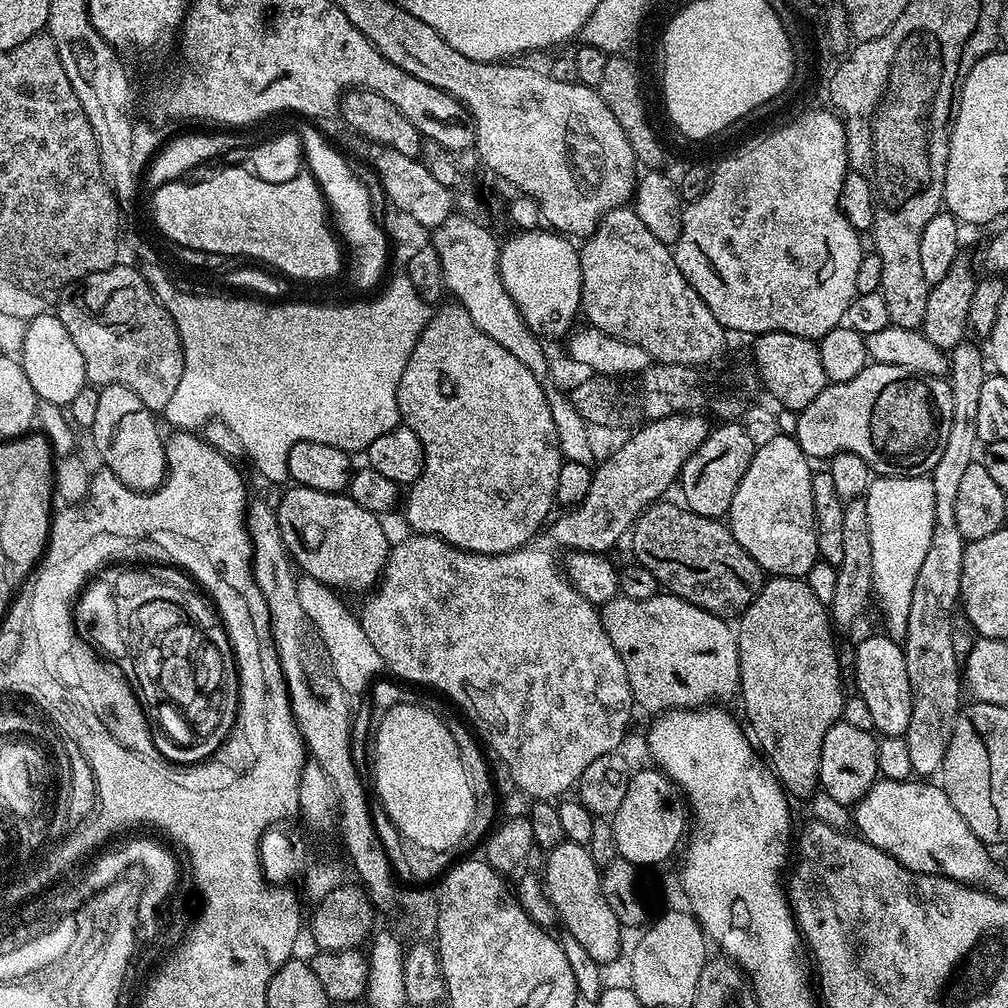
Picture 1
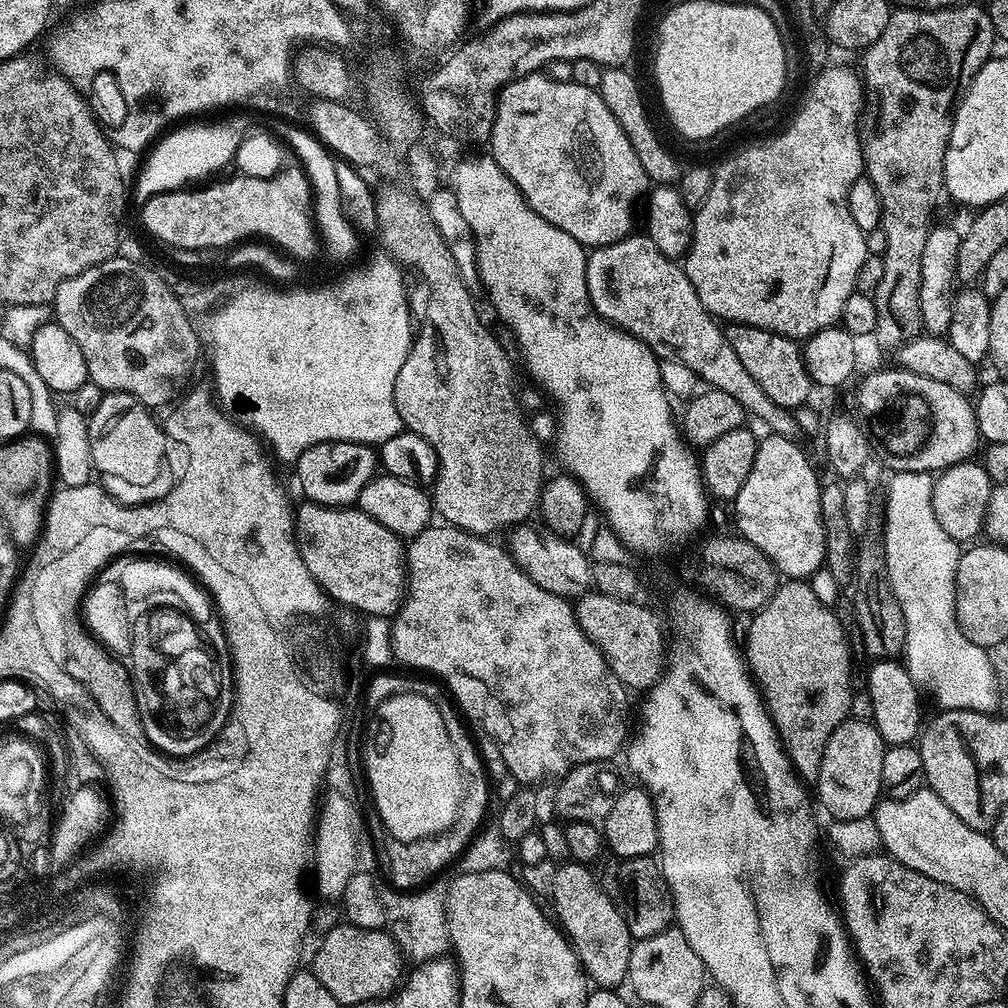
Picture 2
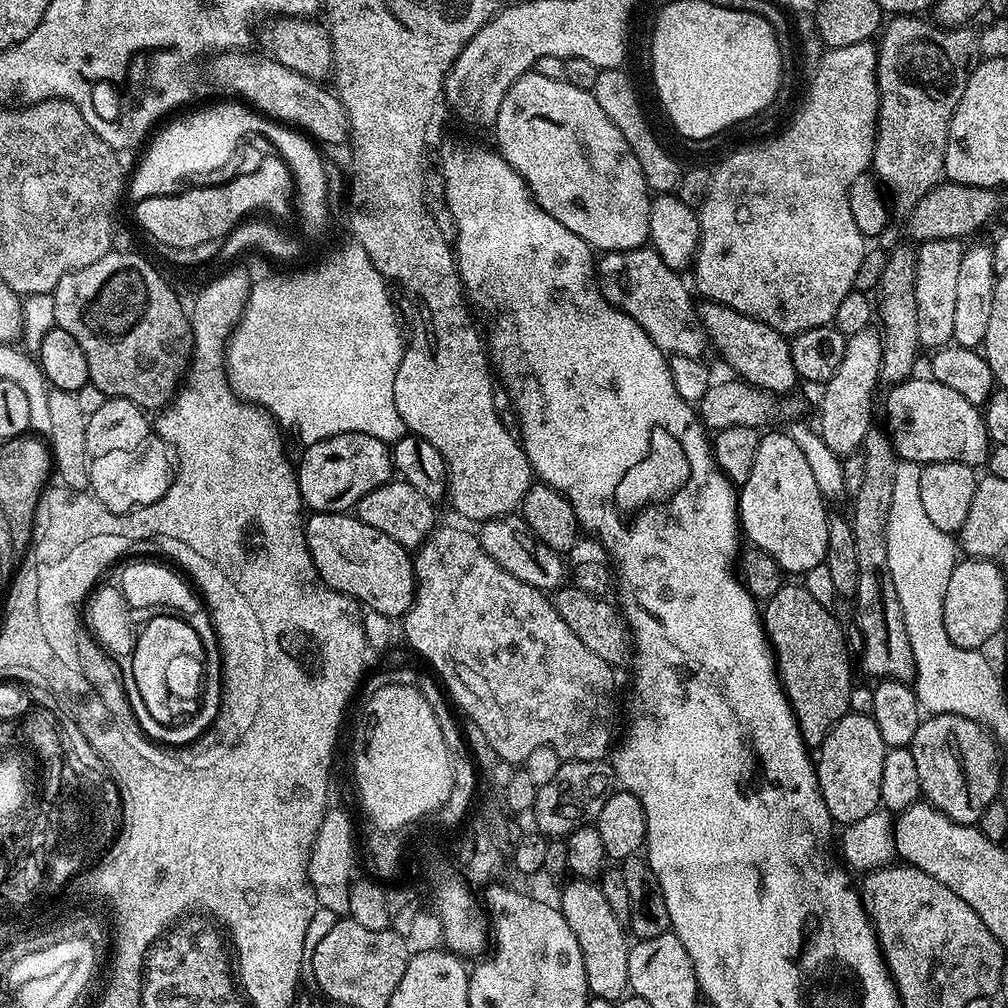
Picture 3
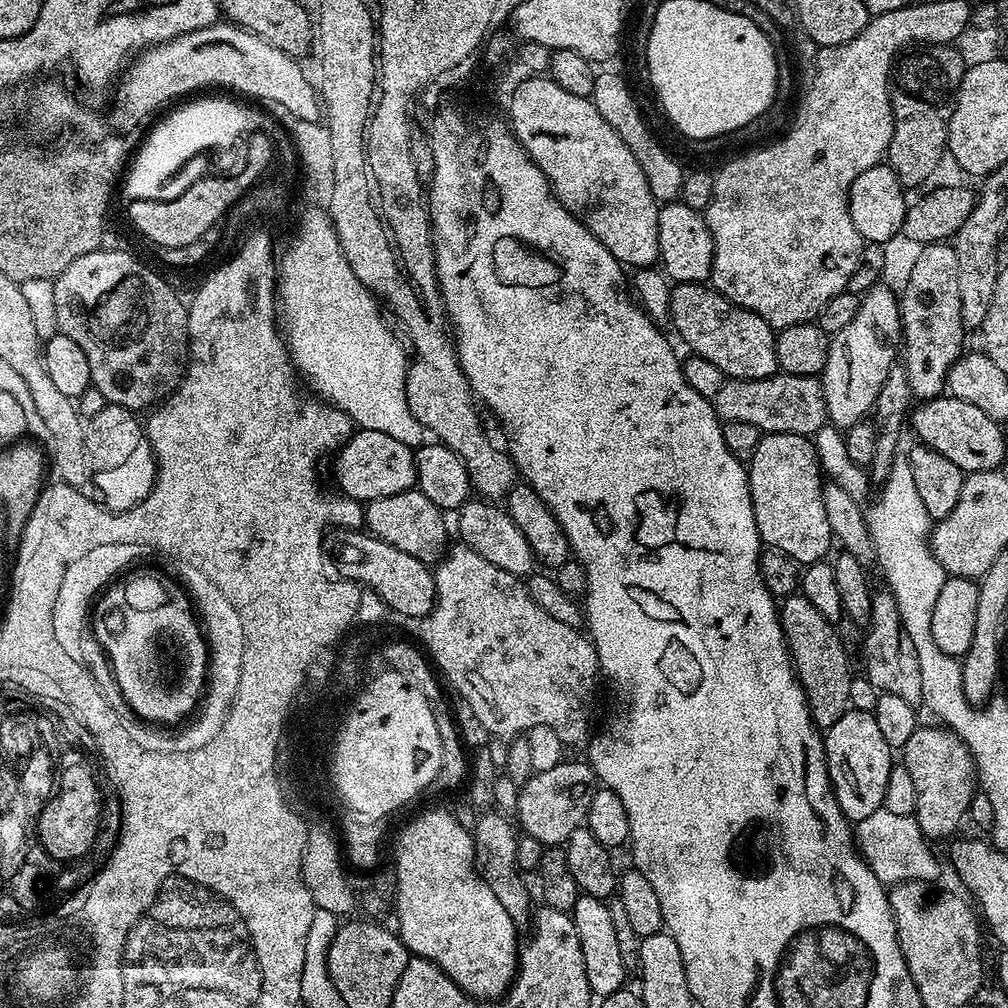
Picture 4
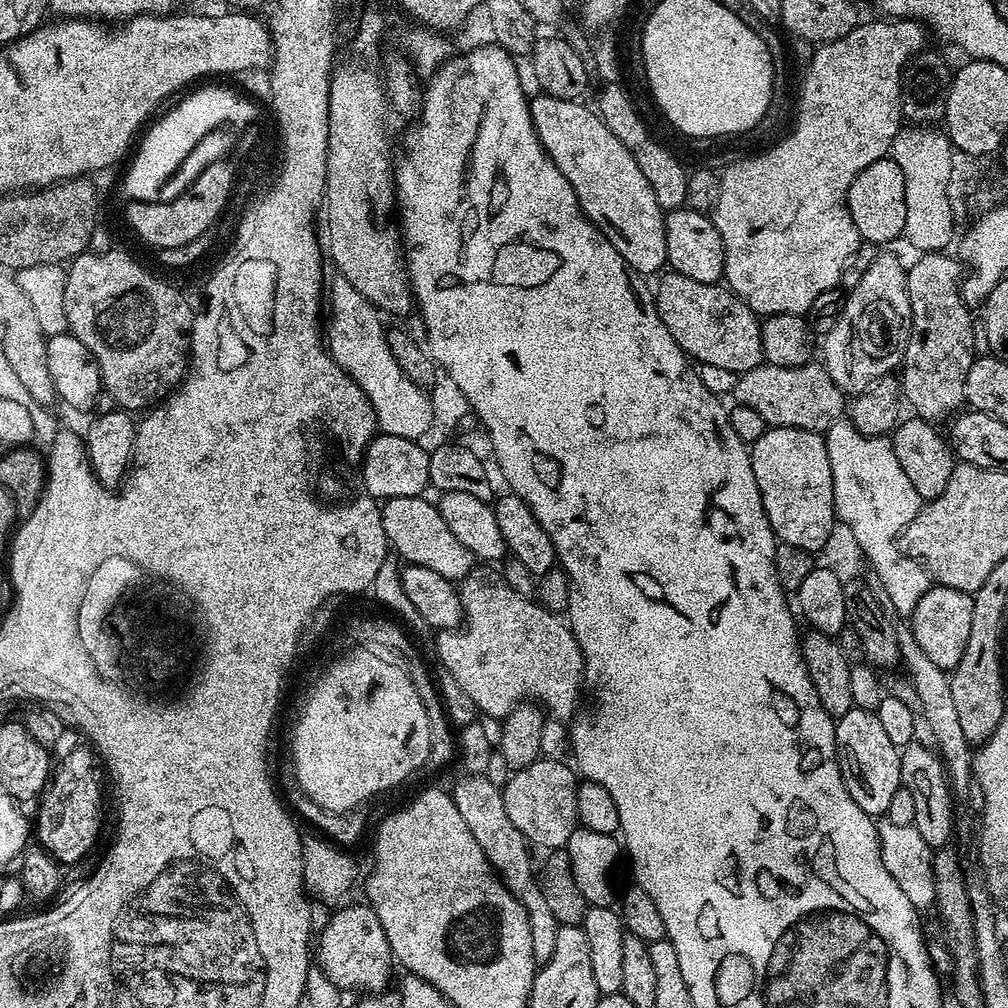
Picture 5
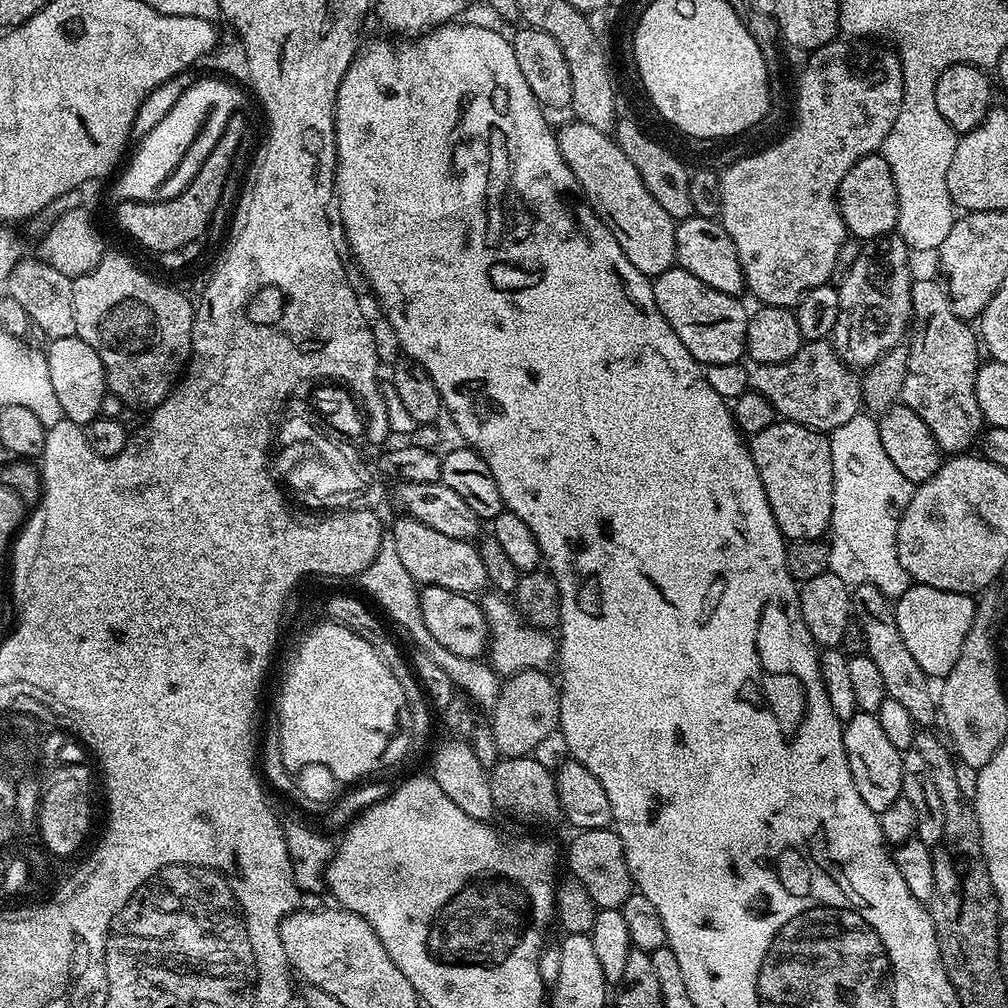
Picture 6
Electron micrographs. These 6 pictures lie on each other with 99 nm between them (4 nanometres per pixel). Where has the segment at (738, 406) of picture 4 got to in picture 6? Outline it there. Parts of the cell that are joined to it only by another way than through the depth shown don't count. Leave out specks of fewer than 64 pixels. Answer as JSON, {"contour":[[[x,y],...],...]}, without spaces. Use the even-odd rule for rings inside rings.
{"contour":[[[810,340],[801,344],[798,354],[781,364],[758,364],[748,368],[748,387],[762,394],[770,406],[774,406],[777,417],[804,424],[818,432],[831,434],[842,422],[861,415],[860,382],[857,373],[849,368],[828,340]]]}

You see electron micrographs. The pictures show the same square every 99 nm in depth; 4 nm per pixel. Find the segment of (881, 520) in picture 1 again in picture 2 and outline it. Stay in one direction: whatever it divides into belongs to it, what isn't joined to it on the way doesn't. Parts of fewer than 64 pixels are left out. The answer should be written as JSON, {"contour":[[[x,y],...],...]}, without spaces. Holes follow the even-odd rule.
{"contour":[[[898,472],[892,479],[892,512],[884,516],[884,540],[882,551],[888,567],[888,581],[894,590],[894,598],[901,606],[905,620],[905,638],[902,647],[902,663],[917,686],[932,683],[932,692],[940,702],[940,708],[965,708],[975,712],[995,713],[1000,704],[1000,684],[996,681],[996,668],[992,665],[989,649],[978,646],[962,634],[956,617],[956,571],[960,561],[961,545],[938,526],[934,518],[932,501],[933,473]]]}

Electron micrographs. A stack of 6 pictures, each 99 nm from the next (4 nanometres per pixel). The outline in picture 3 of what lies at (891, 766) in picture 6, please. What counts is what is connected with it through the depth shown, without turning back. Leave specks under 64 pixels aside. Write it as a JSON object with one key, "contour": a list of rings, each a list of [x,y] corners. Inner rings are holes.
{"contour":[[[849,711],[837,722],[830,734],[818,746],[820,757],[815,757],[816,777],[822,798],[826,802],[826,810],[830,810],[833,821],[837,825],[847,826],[865,818],[868,814],[881,807],[882,794],[882,758],[886,758],[888,748],[882,742],[882,734],[878,734],[878,726],[874,718],[866,712]]]}

